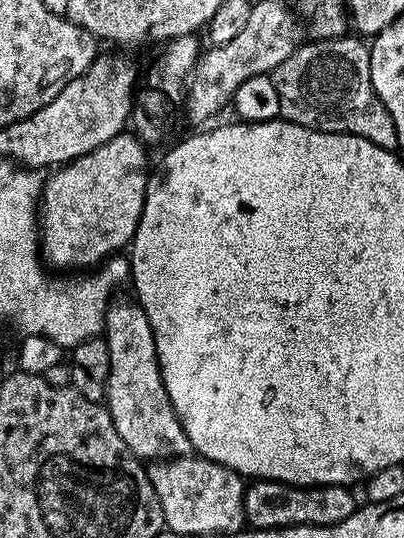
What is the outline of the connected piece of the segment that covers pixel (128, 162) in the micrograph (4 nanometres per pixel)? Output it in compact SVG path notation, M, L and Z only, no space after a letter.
M125 131L110 143L59 166L53 172L56 174L45 180L38 225L42 257L49 266L57 265L60 271L84 271L119 254L123 245L131 246L149 178L143 148L139 136Z

